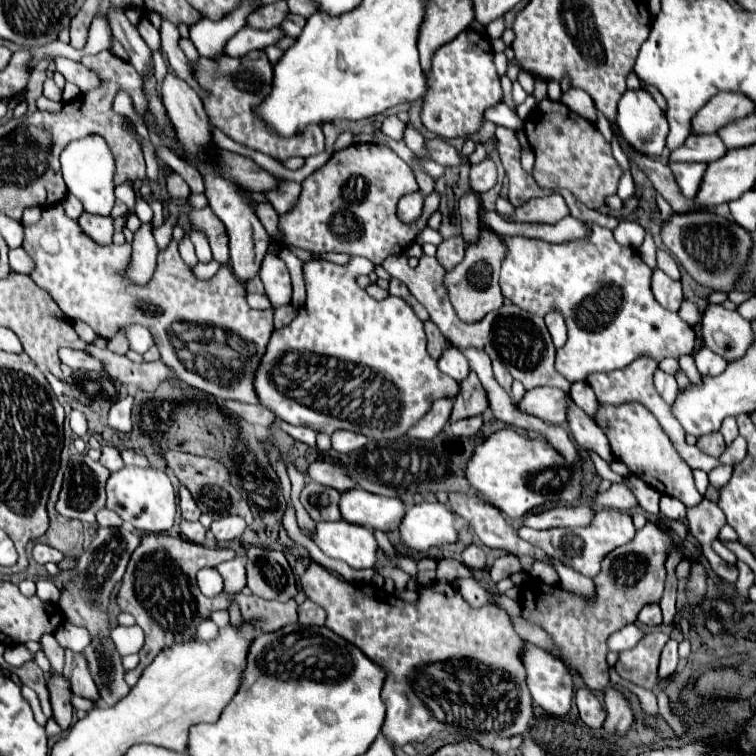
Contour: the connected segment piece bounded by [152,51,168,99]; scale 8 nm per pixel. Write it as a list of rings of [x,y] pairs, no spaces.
[[[161,51],[153,52],[152,57],[153,57],[155,76],[157,78],[156,89],[161,99],[161,86],[162,86],[162,81],[166,73],[168,72],[168,64]]]

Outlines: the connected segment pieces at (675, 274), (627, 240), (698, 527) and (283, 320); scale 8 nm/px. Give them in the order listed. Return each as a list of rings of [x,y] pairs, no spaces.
[[[658,249],[658,253],[656,253],[656,261],[658,261],[658,267],[660,267],[666,275],[670,275],[672,279],[680,279],[680,269],[678,269],[678,263],[676,263],[676,259],[674,259],[668,251]]]
[[[622,220],[613,231],[616,241],[634,249],[638,249],[644,241],[645,230],[636,222]]]
[[[702,499],[698,505],[688,509],[686,519],[690,533],[698,539],[700,545],[710,545],[710,541],[716,539],[720,529],[726,525],[724,513],[718,509],[716,503],[708,499]]]
[[[286,305],[286,307],[278,307],[274,311],[274,329],[282,329],[284,325],[290,325],[296,317],[296,309],[292,305]]]

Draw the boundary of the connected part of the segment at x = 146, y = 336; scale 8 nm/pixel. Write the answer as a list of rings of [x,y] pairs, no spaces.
[[[134,324],[120,327],[118,335],[124,335],[129,342],[130,349],[140,354],[144,354],[154,344],[149,330],[141,325]]]

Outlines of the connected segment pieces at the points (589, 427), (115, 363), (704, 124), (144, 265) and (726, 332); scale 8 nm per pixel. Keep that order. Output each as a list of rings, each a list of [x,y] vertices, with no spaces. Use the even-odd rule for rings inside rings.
[[[568,399],[566,425],[582,449],[594,449],[604,461],[608,461],[608,463],[614,461],[614,455],[610,451],[610,443],[604,437],[604,433],[600,431],[600,427],[580,407],[576,407],[570,399]]]
[[[88,345],[86,351],[98,357],[106,365],[106,371],[110,373],[110,377],[126,383],[128,387],[136,387],[142,391],[156,391],[156,387],[174,373],[160,359],[152,363],[146,363],[146,361],[134,363],[124,355],[116,355],[108,349],[98,349],[94,345]]]
[[[718,93],[696,113],[696,117],[692,117],[690,133],[692,135],[716,133],[716,129],[722,129],[722,125],[728,125],[728,121],[746,117],[752,111],[754,103],[748,97],[740,93]]]
[[[144,223],[136,233],[132,241],[132,257],[128,267],[120,273],[126,281],[130,281],[136,287],[148,285],[152,279],[152,273],[156,269],[156,257],[158,257],[158,247],[152,235],[152,227]]]
[[[706,303],[702,315],[704,345],[728,361],[742,357],[754,341],[750,321],[738,311],[728,311],[718,303]]]

